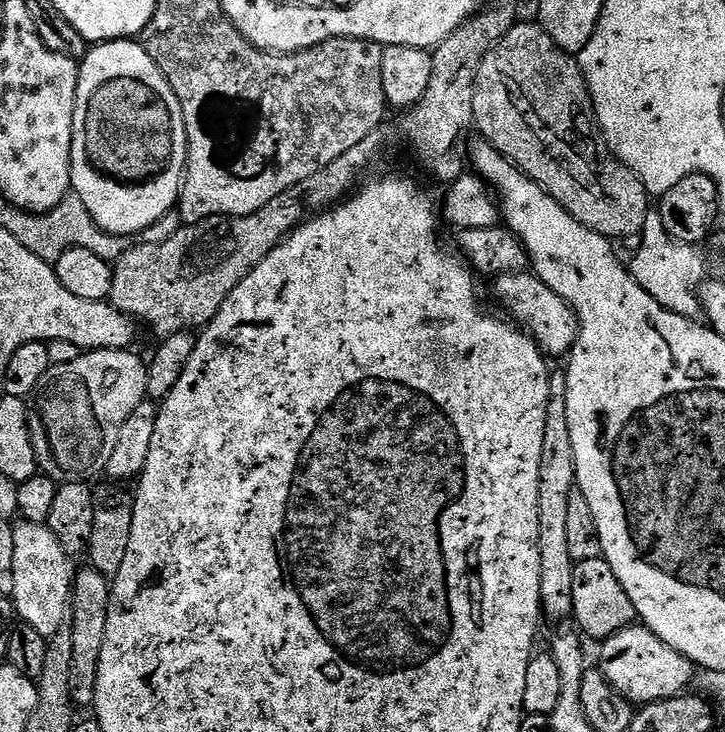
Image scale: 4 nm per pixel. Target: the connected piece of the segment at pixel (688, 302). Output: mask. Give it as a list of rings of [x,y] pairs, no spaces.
[[[649,211],[644,230],[639,237],[640,249],[636,252],[636,257],[630,263],[630,275],[636,281],[642,291],[651,298],[661,309],[676,313],[680,318],[692,318],[698,312],[698,289],[705,283],[704,279],[704,260],[699,256],[697,249],[692,246],[677,246],[668,239],[664,232],[664,227],[660,221],[659,211]]]

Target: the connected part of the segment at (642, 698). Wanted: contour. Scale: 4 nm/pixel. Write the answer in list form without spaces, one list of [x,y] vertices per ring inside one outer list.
[[[623,628],[609,640],[603,641],[601,648],[604,649],[600,652],[599,671],[617,697],[623,698],[629,705],[645,706],[657,704],[660,700],[675,700],[677,696],[689,691],[693,665],[677,652],[669,651],[648,628]]]

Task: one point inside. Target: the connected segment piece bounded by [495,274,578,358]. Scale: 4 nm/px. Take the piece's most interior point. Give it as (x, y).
(551, 325)

